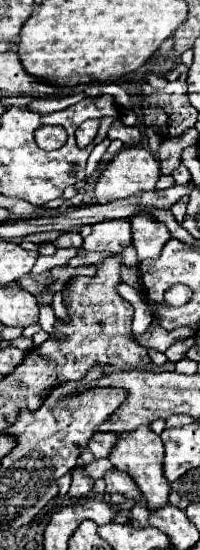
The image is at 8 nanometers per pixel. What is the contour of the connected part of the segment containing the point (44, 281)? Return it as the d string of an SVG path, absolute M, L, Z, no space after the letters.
M50 272L26 274L26 276L16 280L18 286L22 286L26 292L30 292L30 294L34 294L38 298L38 304L46 304L46 306L50 306L52 298L54 298L54 292L50 292L50 284L52 282L54 280L52 280Z

